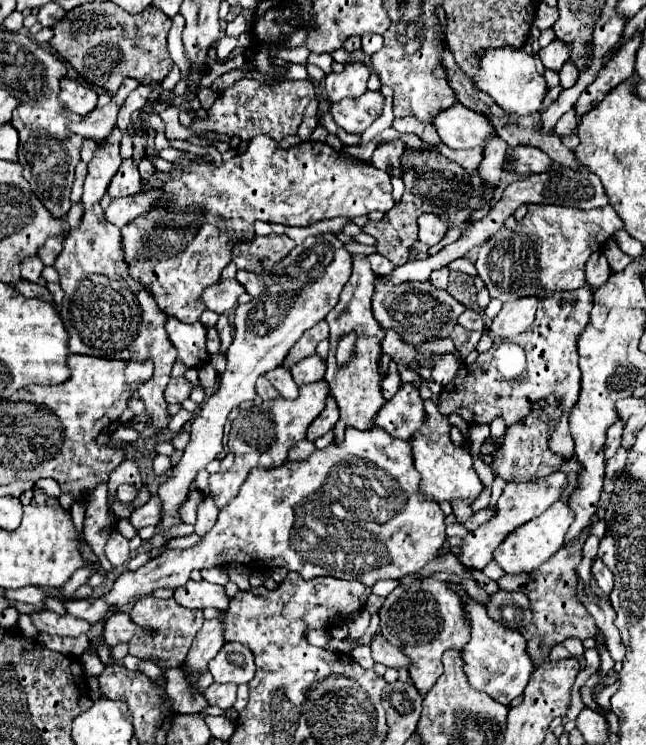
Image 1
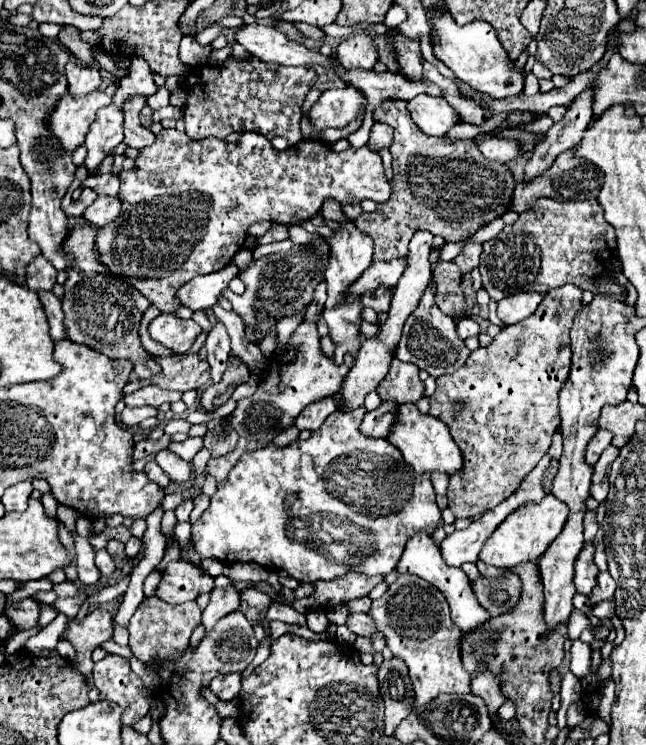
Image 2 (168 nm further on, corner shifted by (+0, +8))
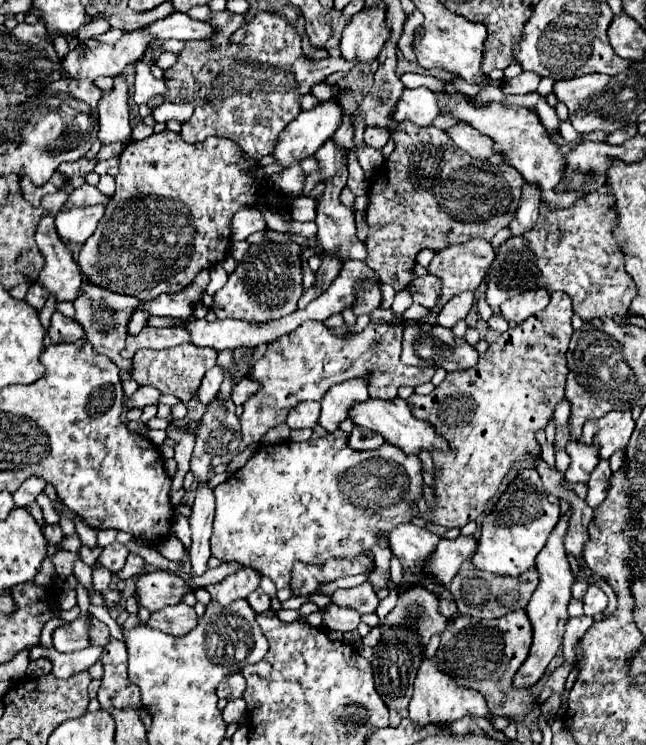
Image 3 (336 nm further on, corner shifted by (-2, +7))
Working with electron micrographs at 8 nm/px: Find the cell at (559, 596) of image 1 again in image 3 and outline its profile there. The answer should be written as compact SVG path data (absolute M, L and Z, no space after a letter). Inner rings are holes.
M525 610L511 612L497 620L481 620L457 614L449 620L447 630L441 634L441 644L437 650L441 670L453 676L457 684L481 692L487 700L489 710L497 716L529 716L535 710L535 706L539 706L539 696L535 696L539 686L529 690L513 688L513 676L525 662L533 638L531 620L527 618L529 616Z

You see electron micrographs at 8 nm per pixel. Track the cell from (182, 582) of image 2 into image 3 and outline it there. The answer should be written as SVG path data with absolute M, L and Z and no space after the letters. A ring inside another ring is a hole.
M165 570L147 572L137 582L141 606L145 606L149 612L157 612L163 606L181 602L181 598L189 590L191 588L181 576L177 576L175 572L165 572Z

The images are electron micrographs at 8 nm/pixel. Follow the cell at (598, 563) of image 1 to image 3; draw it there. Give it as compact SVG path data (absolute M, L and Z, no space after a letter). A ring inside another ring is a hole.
M589 586L585 598L583 598L583 604L585 604L585 614L587 616L595 616L599 612L605 610L607 606L607 594L599 588L599 586Z

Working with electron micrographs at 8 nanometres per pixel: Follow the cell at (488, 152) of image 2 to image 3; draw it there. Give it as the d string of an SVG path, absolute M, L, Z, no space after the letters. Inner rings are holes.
M459 124L451 130L447 130L447 134L451 136L451 140L465 152L469 152L473 158L479 160L487 160L489 156L495 154L493 148L493 140L489 140L489 136L477 132L473 126L469 124Z

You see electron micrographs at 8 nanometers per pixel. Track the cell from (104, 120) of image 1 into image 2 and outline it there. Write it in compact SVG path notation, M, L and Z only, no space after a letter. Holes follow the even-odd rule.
M109 85L105 91L91 91L89 95L71 95L69 91L59 99L47 117L47 127L59 139L63 151L73 153L79 145L85 143L85 135L95 119L95 111L111 103L115 95L115 85Z

